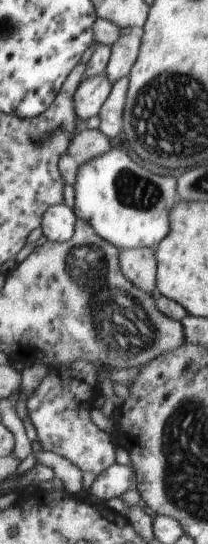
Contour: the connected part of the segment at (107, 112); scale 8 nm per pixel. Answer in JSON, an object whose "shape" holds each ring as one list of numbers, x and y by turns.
{"shape":[[122,78,112,85,112,91,109,98,105,101,99,119,101,125,98,128,102,135,109,140,115,139,123,132,123,113,126,105,126,92,128,91,128,79]]}

